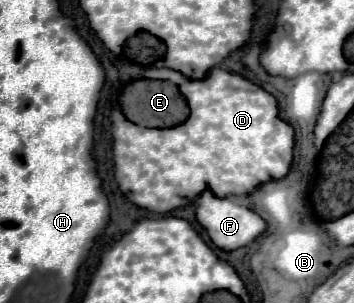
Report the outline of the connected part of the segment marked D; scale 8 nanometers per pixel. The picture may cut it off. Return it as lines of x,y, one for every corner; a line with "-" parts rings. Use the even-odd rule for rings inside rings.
147,68
141,76
145,78
159,78
159,80
173,80
177,82
181,94
189,100
191,116
177,128
169,130
151,130
141,128
125,117
119,110
111,113
113,158
115,158
115,180
123,194
137,206
147,208
157,214
171,212
179,206
193,204
203,190
213,190
215,196
229,196
229,194
247,194
259,188
269,180
279,180
289,174
289,166
293,162
293,146
295,146
295,132
293,126
287,124
279,116
277,100
273,94
263,90
259,84
251,80
227,72
223,68
213,68
205,80
191,80
177,70
169,68
-
159,174
167,174
167,178
155,178

